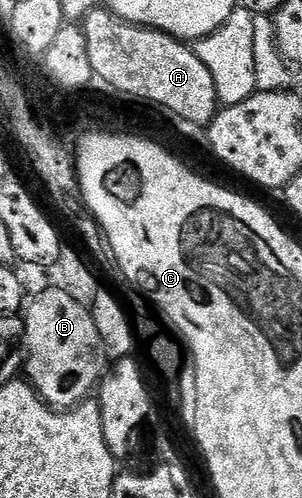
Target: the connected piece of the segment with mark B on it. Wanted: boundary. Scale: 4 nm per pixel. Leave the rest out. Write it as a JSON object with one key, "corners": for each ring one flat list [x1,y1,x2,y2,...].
{"corners":[[47,287,33,300,31,297,22,312,26,376,47,404,57,410,71,410,83,407,91,397,88,395,92,391,93,395,105,379,104,339,89,307,70,298,64,289]]}

